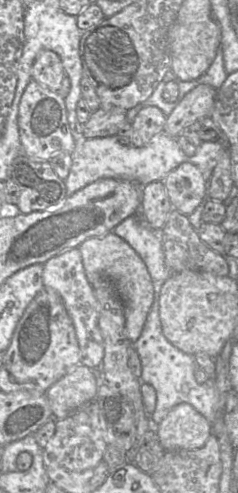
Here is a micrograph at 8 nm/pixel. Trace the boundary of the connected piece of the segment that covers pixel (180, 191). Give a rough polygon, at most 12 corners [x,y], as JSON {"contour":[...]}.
{"contour":[[190,162],[163,184],[173,208],[186,216],[207,197],[207,181]]}

